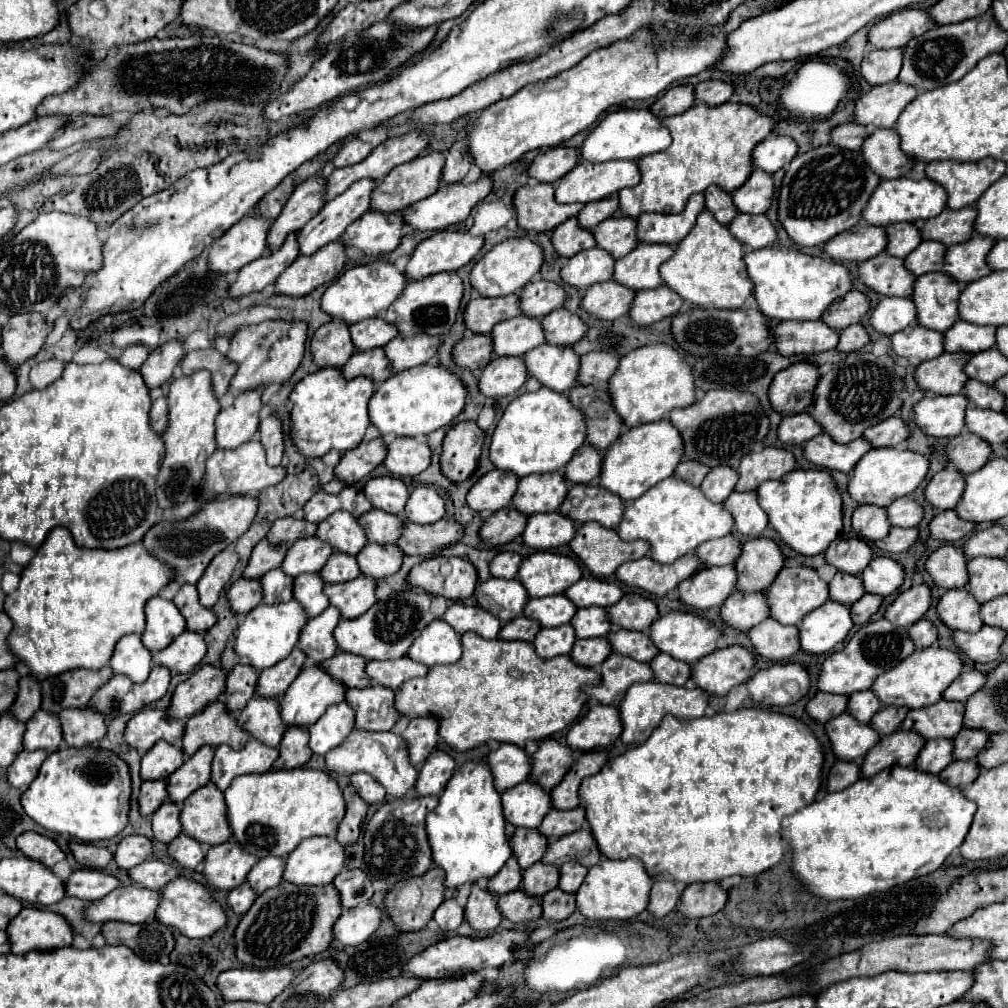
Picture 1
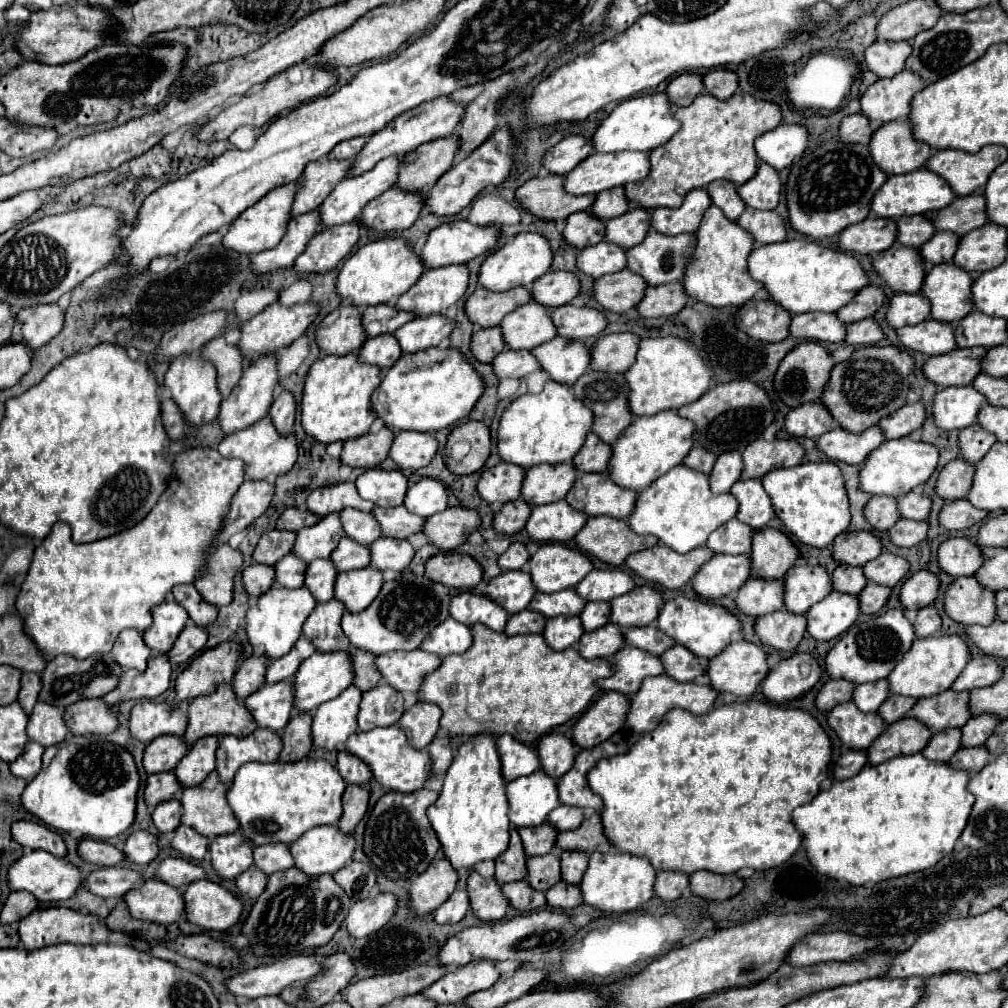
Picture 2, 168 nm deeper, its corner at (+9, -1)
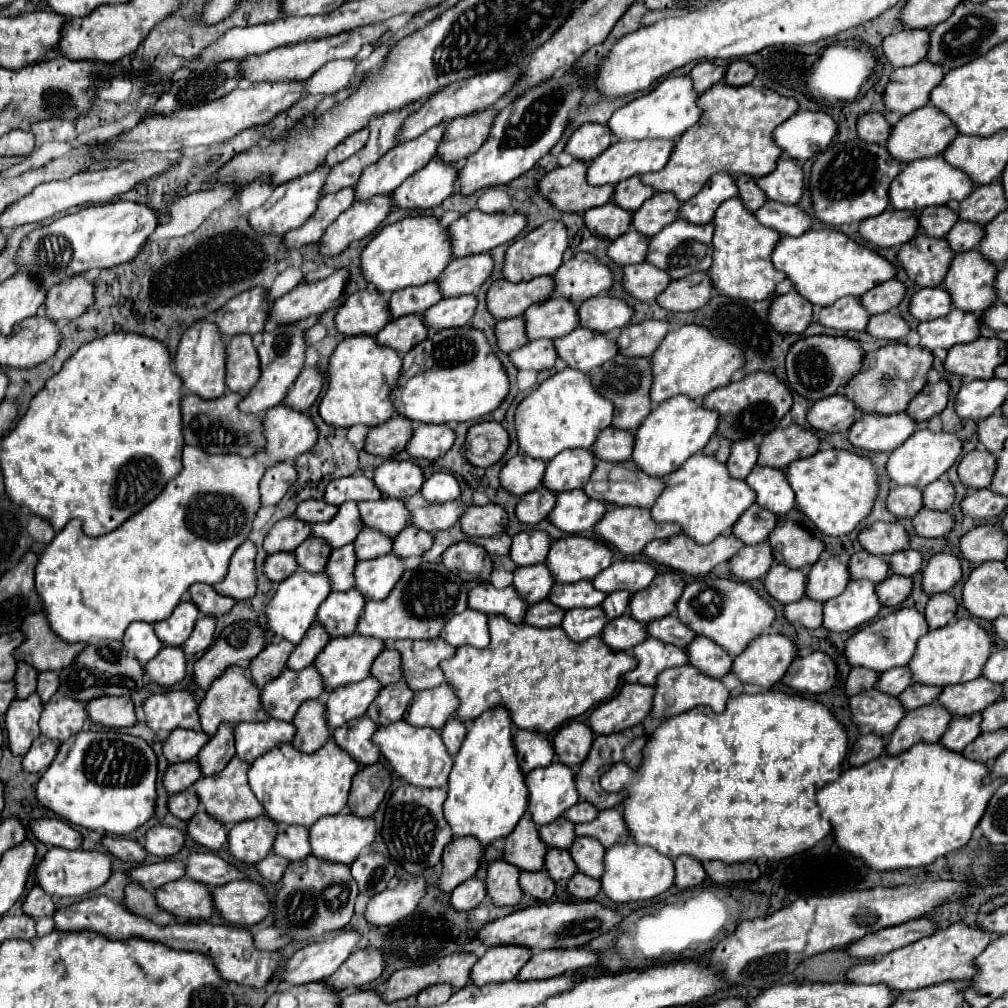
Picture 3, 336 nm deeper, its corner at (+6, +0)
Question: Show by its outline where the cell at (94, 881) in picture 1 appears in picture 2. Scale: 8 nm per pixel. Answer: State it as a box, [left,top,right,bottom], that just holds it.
[83,868,143,898]

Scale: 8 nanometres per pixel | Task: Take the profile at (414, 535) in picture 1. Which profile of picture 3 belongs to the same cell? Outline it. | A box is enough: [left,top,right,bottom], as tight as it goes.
[460,503,508,537]

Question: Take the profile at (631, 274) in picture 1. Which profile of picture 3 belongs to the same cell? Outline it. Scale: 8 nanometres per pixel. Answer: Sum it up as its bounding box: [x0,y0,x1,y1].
[646,219,712,279]

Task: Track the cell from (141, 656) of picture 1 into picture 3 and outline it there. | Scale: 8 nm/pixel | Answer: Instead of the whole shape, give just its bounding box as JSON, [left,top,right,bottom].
[122,621,162,663]

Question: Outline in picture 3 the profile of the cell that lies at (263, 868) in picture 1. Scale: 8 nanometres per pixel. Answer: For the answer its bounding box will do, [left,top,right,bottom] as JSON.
[272,827,310,861]

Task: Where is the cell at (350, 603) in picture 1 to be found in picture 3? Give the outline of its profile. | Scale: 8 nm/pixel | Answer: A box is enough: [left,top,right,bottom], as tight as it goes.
[354,553,402,601]

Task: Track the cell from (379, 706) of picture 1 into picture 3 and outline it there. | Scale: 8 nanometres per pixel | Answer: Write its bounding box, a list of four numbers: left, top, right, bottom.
[366,681,414,725]

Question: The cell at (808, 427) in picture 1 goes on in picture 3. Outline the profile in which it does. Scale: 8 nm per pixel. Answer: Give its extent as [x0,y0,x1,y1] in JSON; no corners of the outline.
[806,395,860,433]

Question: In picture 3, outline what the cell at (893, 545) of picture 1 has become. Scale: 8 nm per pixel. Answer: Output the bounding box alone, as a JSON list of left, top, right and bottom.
[912,509,954,537]

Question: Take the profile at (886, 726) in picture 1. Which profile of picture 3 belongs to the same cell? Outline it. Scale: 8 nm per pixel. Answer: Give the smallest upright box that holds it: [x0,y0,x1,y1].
[898,683,942,711]

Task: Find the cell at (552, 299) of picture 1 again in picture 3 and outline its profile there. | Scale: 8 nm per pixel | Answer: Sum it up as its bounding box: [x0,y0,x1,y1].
[554,255,612,305]

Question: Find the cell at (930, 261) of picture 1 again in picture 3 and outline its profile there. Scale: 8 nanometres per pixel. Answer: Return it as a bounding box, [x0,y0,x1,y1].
[946,223,984,253]

